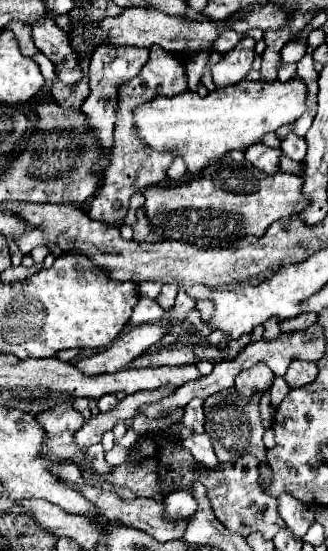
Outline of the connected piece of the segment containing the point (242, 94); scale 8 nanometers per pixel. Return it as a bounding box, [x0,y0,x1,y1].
[134,79,306,177]

